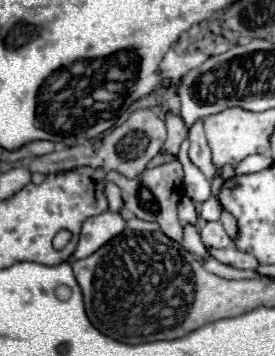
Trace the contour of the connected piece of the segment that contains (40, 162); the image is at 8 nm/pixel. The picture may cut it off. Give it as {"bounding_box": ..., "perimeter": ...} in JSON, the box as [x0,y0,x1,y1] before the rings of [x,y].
{"bounding_box":[30,111,166,179],"perimeter":[[[134,111],[122,127],[112,129],[106,137],[102,137],[100,143],[98,141],[80,143],[70,149],[62,149],[58,153],[54,151],[44,157],[34,157],[30,159],[30,171],[50,175],[50,173],[72,171],[76,167],[86,165],[86,167],[96,167],[104,171],[116,171],[128,179],[136,179],[146,171],[148,163],[162,151],[164,141],[166,141],[166,123],[160,117],[156,117],[152,111]]]}

